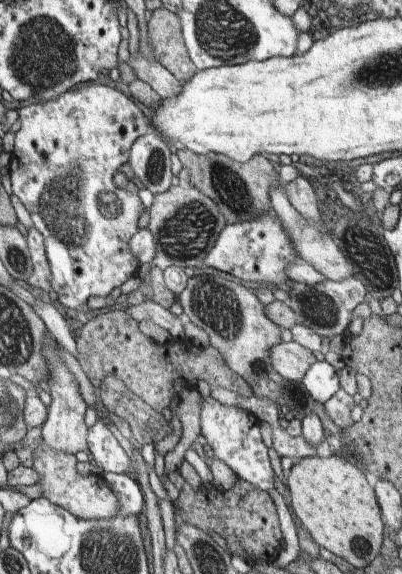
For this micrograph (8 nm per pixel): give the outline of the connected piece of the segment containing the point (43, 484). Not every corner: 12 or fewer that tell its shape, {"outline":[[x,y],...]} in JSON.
{"outline":[[33,446],[42,497],[84,520],[116,516],[107,481],[75,454]]}

